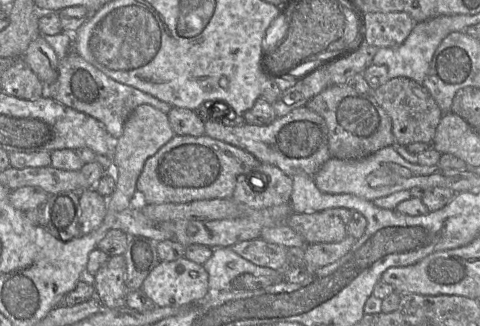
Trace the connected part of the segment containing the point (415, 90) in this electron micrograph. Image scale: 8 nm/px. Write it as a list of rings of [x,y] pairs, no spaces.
[[[397,77],[388,80],[372,91],[378,104],[392,120],[392,133],[396,144],[407,146],[412,143],[433,142],[444,113],[423,83],[418,83],[407,77]]]

